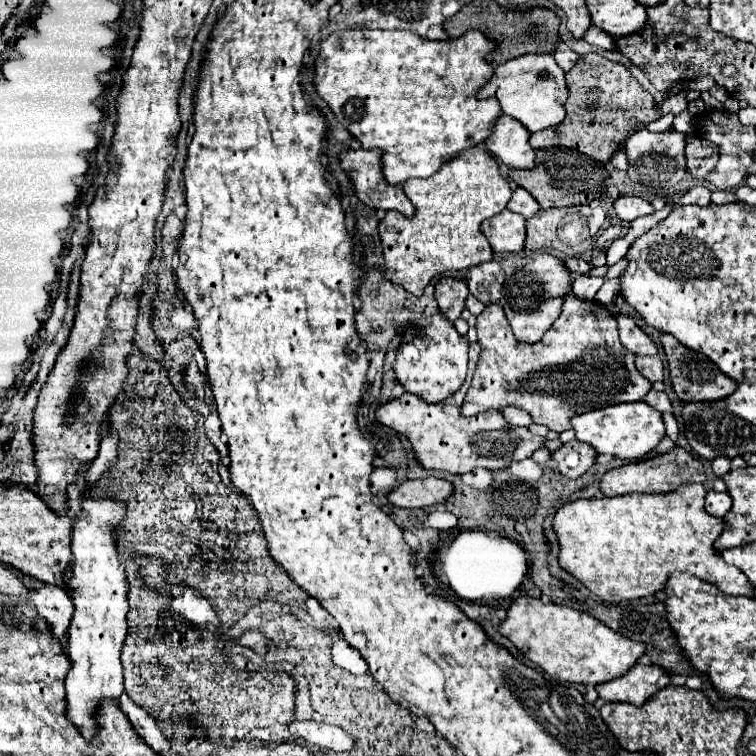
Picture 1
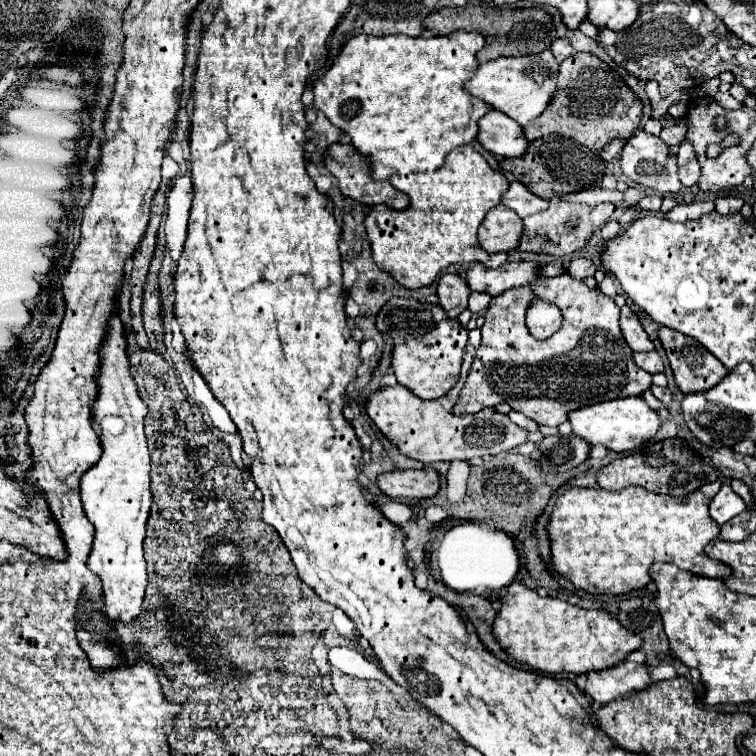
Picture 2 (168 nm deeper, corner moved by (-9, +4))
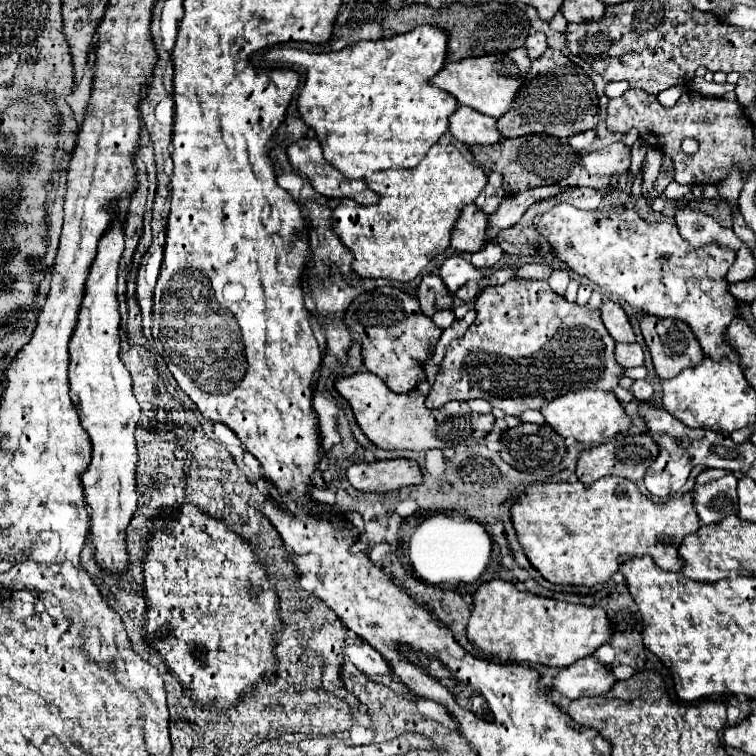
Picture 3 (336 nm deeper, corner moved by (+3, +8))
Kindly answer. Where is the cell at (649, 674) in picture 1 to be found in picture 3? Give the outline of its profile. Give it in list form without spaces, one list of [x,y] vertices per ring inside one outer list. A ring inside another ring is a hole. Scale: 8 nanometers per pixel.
[[[588,657],[564,667],[554,679],[554,689],[568,699],[580,699],[604,695],[614,683],[616,677],[612,669],[598,659]]]

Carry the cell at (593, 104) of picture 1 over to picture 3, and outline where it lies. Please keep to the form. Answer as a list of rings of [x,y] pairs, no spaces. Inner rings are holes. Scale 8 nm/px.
[[[548,49],[536,61],[532,61],[532,71],[520,89],[512,111],[498,119],[502,137],[522,137],[530,133],[546,133],[560,139],[570,139],[572,135],[584,133],[598,125],[598,95],[592,79],[574,65],[564,53]]]

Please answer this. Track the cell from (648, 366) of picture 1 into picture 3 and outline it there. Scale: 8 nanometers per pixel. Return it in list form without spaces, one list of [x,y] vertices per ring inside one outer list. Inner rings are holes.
[[[618,343],[616,345],[616,361],[622,365],[622,367],[638,367],[644,363],[644,351],[638,343],[632,343],[632,345],[626,345],[626,343]]]

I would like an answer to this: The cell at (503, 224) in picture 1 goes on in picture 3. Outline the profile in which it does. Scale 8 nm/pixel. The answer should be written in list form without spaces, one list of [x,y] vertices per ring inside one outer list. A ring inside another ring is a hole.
[[[474,203],[464,207],[460,215],[460,225],[456,225],[456,231],[452,233],[452,247],[466,253],[480,251],[486,245],[488,225],[488,215],[480,211]]]

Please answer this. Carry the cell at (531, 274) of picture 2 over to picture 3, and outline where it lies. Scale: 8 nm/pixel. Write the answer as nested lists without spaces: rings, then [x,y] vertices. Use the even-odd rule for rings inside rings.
[[[462,255],[448,257],[446,263],[440,267],[440,277],[444,279],[448,291],[456,293],[468,281],[480,281],[480,269],[476,269],[468,259]]]

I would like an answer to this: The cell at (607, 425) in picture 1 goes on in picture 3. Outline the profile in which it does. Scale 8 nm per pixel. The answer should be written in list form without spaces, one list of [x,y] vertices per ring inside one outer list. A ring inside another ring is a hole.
[[[588,389],[588,391],[576,391],[568,395],[560,395],[548,407],[540,409],[540,413],[546,417],[546,423],[562,437],[574,437],[588,445],[600,445],[606,441],[612,441],[616,435],[626,433],[630,429],[630,417],[624,409],[624,405],[616,399],[614,393],[600,391],[600,389]]]

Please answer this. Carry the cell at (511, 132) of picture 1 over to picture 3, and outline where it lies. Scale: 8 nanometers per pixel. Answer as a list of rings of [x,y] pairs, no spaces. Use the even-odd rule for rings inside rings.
[[[458,107],[458,111],[450,117],[450,133],[468,147],[492,145],[502,139],[496,119],[470,107]]]

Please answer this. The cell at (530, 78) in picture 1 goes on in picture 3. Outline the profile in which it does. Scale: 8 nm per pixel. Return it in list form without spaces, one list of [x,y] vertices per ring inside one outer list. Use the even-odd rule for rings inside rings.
[[[514,49],[514,51],[506,53],[504,57],[500,57],[500,55],[484,55],[484,57],[468,57],[468,59],[462,59],[462,61],[448,61],[444,65],[444,69],[436,77],[432,77],[430,83],[444,89],[444,91],[448,91],[448,93],[452,93],[458,99],[460,105],[472,107],[472,109],[476,109],[476,111],[480,111],[484,115],[500,119],[506,111],[510,111],[512,103],[516,101],[518,91],[524,85],[526,75],[530,73],[530,67],[532,67],[532,61],[528,59],[528,53],[524,49]]]

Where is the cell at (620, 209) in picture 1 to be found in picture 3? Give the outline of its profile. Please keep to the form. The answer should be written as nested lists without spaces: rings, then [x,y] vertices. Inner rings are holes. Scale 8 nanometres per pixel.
[[[676,209],[674,221],[680,229],[680,235],[692,245],[692,247],[702,247],[708,245],[712,241],[726,245],[730,249],[740,249],[744,243],[742,239],[736,237],[736,233],[732,229],[724,229],[716,223],[716,219],[712,219],[710,215],[698,211],[698,209]]]

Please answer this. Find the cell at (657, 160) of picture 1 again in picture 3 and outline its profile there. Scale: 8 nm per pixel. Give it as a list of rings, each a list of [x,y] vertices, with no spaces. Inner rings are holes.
[[[616,141],[600,151],[586,153],[580,163],[592,175],[626,177],[630,173],[630,147],[624,141]]]

